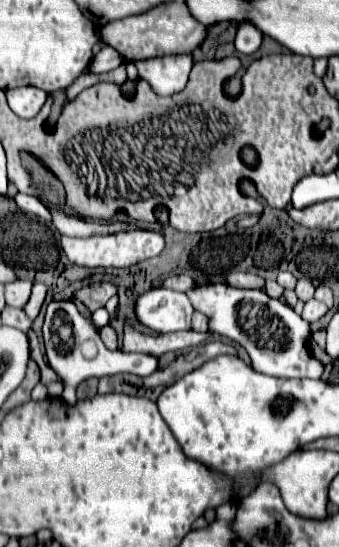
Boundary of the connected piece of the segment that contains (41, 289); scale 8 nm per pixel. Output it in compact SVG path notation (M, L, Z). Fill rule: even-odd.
M35 283L33 285L33 291L31 291L31 297L27 301L27 305L23 307L23 311L27 313L27 317L33 321L37 315L39 315L39 309L45 301L45 293L47 293L47 287L43 283Z

